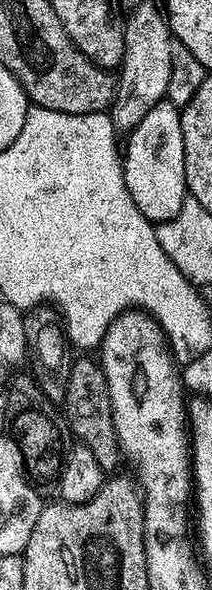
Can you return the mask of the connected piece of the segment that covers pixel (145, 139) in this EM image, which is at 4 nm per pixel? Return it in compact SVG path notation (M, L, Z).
M169 102L152 106L141 122L129 129L127 136L130 137L124 140L122 173L128 194L132 194L132 202L136 202L140 214L155 225L176 218L176 214L180 214L180 206L184 206L188 199L184 174L184 134L179 109Z

